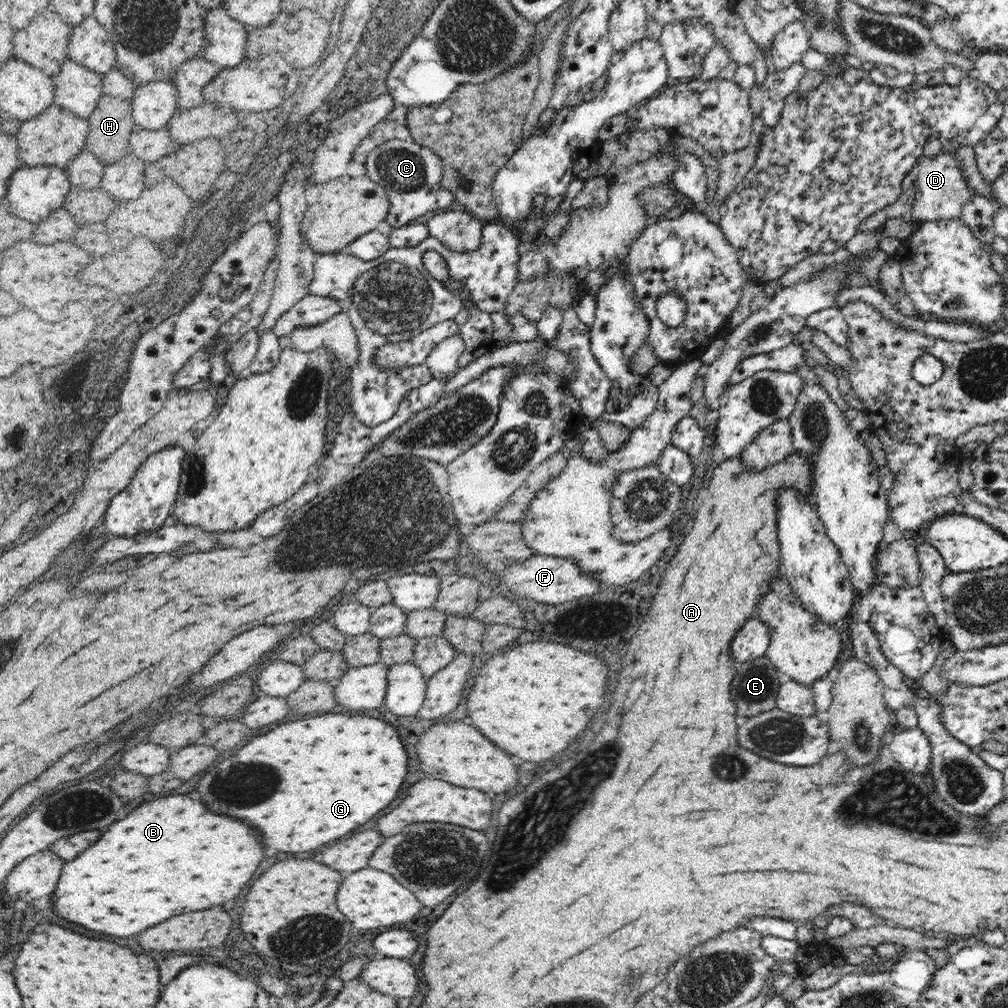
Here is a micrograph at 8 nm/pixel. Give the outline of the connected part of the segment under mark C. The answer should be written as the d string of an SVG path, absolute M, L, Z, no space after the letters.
M387 140L373 148L365 160L366 175L382 185L391 202L386 222L397 229L407 225L431 210L450 209L457 202L454 195L442 185L444 176L441 158L413 140Z

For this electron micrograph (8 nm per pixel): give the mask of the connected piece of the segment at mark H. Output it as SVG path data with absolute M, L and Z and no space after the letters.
M104 95L88 121L86 148L104 165L114 164L127 155L128 141L137 128L129 99Z

